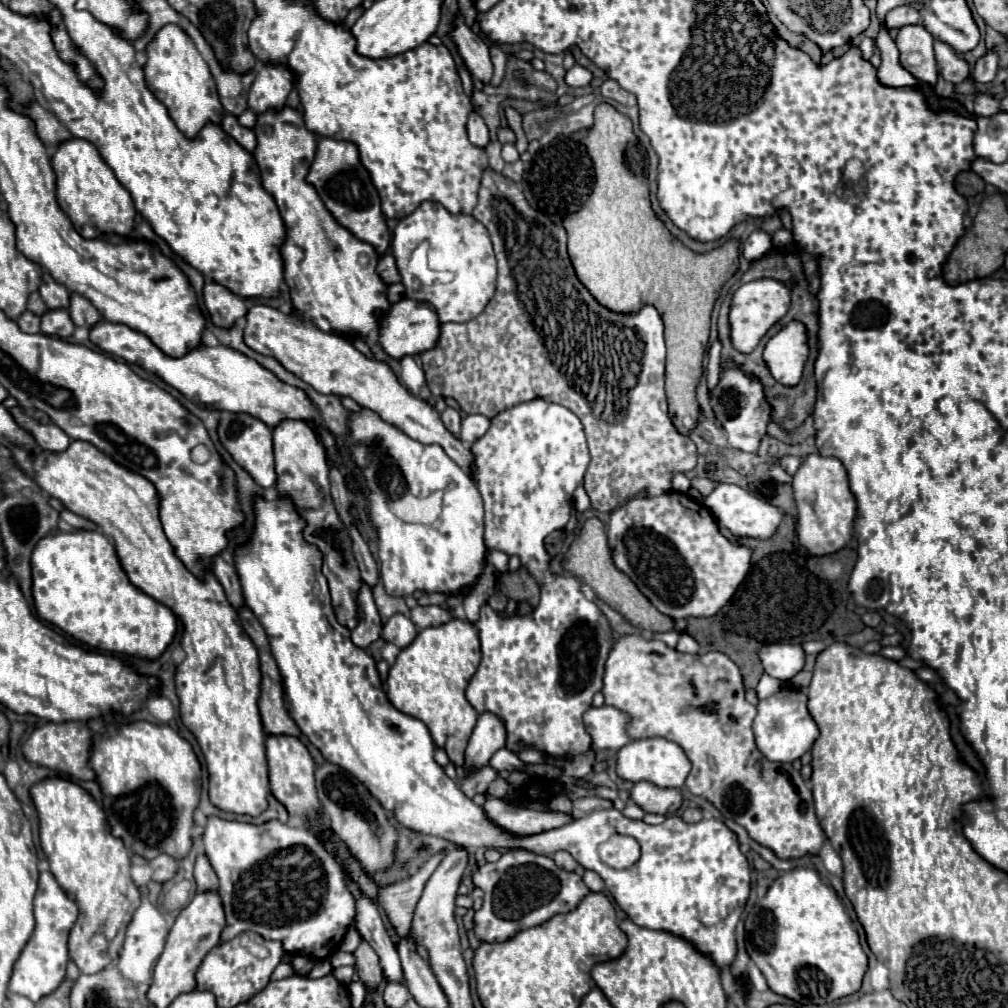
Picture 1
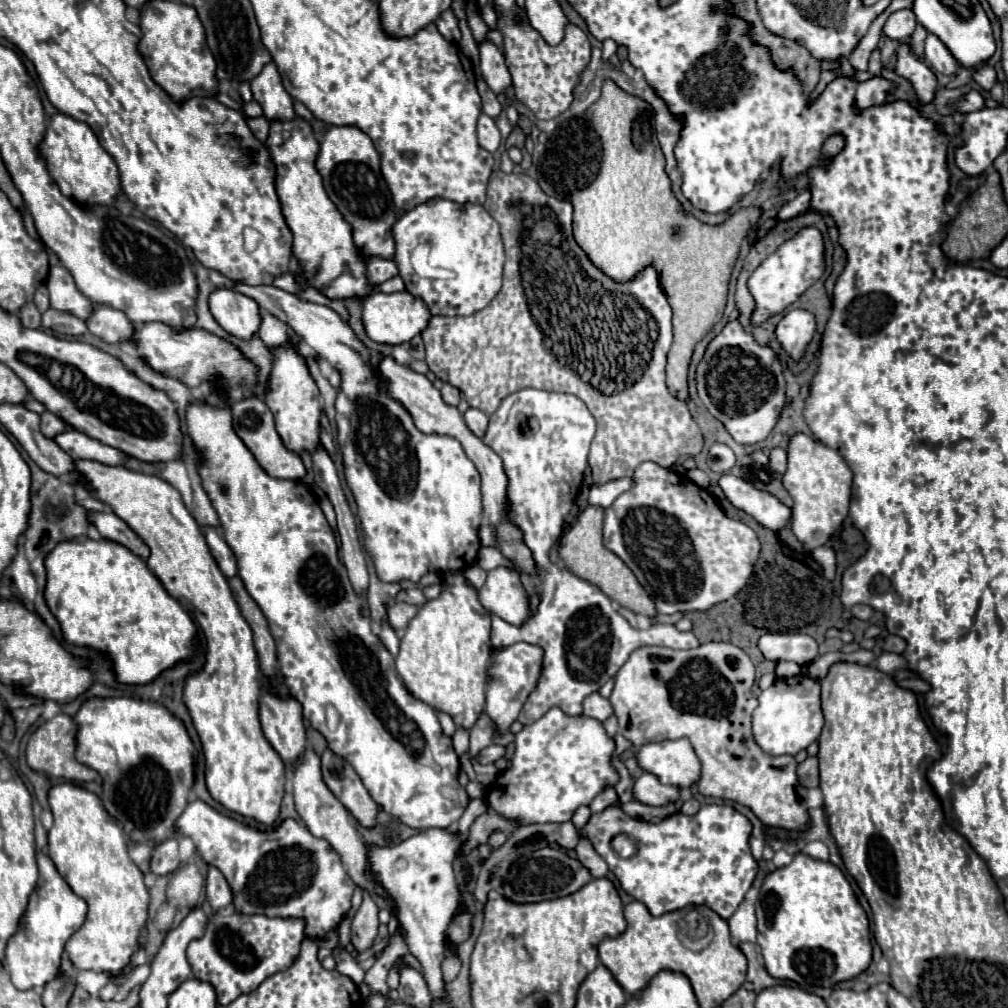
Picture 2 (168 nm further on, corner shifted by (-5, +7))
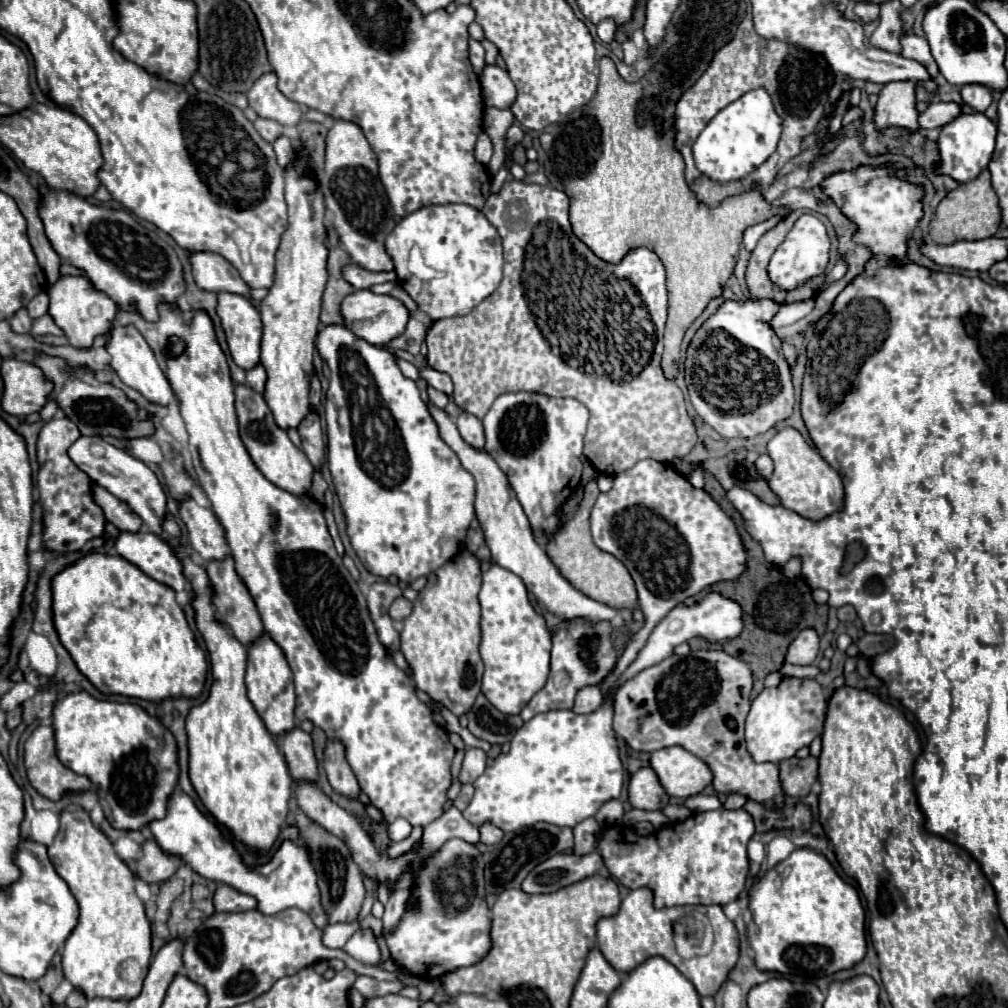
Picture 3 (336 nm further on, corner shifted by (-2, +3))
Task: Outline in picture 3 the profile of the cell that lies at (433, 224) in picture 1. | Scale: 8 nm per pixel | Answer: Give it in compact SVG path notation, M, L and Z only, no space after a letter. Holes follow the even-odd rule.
M430 205L406 215L386 237L386 253L394 261L402 287L418 303L418 309L428 313L432 319L466 315L472 307L492 295L502 279L500 235L484 213L470 205Z

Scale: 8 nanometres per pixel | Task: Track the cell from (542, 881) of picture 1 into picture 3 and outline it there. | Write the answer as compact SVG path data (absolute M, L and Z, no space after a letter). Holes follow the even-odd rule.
M592 851L584 857L574 853L558 853L540 863L522 883L526 893L552 893L580 879L586 879L604 865L602 857Z

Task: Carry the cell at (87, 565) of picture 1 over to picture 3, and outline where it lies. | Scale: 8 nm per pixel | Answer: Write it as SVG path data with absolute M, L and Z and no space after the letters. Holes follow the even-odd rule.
M92 553L86 555L82 559L78 559L72 567L64 569L62 573L58 573L52 581L52 593L54 593L54 623L56 623L56 631L60 635L62 645L68 649L68 653L72 655L74 663L78 665L80 673L84 677L88 677L88 681L92 681L92 685L96 685L96 689L104 695L124 695L124 697L136 697L136 699L144 699L144 701L164 701L164 697L188 697L188 699L196 699L202 695L204 683L206 683L206 673L208 673L208 665L206 665L206 655L204 651L198 647L194 633L186 621L186 615L182 611L182 607L176 603L176 593L172 587L154 581L152 577L148 577L146 573L142 573L136 565L128 563L122 557L112 557L112 555L100 555L100 553Z

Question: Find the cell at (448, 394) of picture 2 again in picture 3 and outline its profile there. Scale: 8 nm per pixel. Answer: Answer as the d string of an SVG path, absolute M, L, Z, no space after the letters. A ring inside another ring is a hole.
M428 363L418 365L418 371L420 371L420 377L428 381L430 387L434 387L434 389L446 393L446 395L452 395L452 381L446 373L440 373L440 371L432 369Z

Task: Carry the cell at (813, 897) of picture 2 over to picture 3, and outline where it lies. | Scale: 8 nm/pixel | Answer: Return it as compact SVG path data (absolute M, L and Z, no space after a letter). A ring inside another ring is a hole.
M798 847L774 869L766 871L760 879L760 887L750 897L748 909L752 913L752 921L746 925L748 941L754 949L754 963L760 971L778 971L790 979L810 981L848 969L866 955L864 909L858 891L842 881L828 859L814 849Z

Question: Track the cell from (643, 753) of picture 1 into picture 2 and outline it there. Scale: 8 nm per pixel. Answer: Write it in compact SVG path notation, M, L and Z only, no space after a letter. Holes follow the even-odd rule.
M687 739L645 743L637 749L637 763L643 771L655 773L661 783L675 787L689 787L701 775L701 763Z

